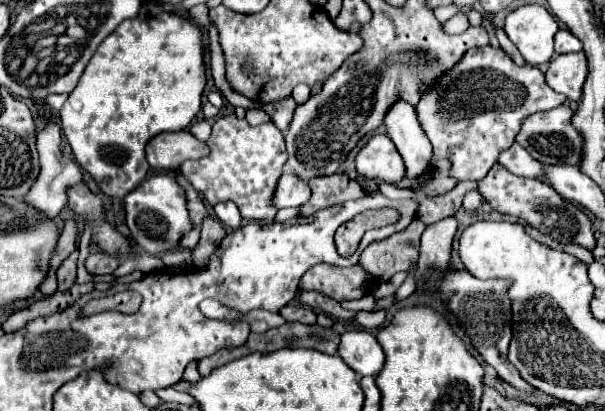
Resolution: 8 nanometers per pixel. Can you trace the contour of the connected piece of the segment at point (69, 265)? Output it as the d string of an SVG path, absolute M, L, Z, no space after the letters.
M75 250L59 268L57 268L57 282L59 282L59 290L67 292L77 278L77 258L79 258L79 250Z

